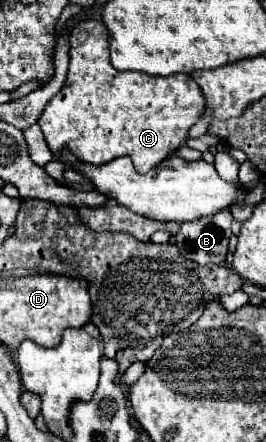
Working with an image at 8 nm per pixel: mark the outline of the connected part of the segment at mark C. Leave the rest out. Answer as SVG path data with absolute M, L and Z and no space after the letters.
M86 20L76 24L70 32L70 68L68 78L58 92L42 110L38 126L48 142L48 148L56 158L68 148L80 162L100 166L118 156L130 156L134 168L146 174L158 166L166 156L178 150L188 140L188 130L198 122L204 110L204 96L198 84L188 74L170 76L150 76L140 72L120 72L114 70L108 58L108 32L100 20Z

